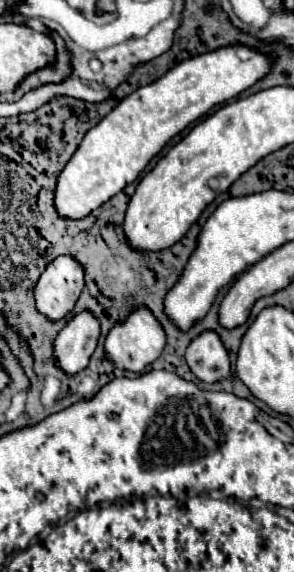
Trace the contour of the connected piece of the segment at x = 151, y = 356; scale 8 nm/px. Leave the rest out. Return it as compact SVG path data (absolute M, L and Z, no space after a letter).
M134 310L134 314L130 314L130 318L122 322L122 326L114 326L114 330L110 330L104 344L104 358L112 362L118 370L142 374L146 366L150 366L160 356L160 352L164 350L164 344L166 344L164 330L156 322L156 318L150 314L150 310Z

